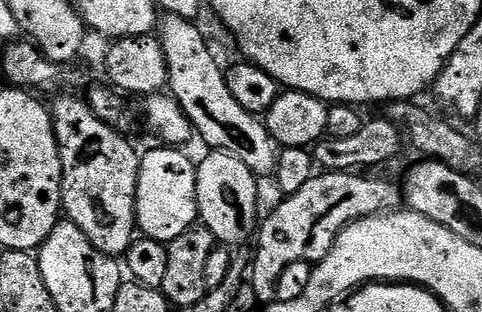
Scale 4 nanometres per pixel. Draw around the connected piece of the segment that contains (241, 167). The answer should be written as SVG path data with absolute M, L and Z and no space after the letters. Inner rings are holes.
M215 149L212 150L210 154L211 156L209 156L204 163L200 162L197 167L199 181L199 214L201 216L202 226L214 233L216 240L218 240L220 244L232 245L231 243L243 243L254 231L256 234L257 228L261 223L261 215L259 219L260 180L249 169L249 165L245 165L245 161L228 155L226 151Z

